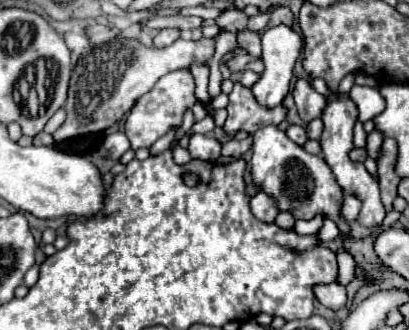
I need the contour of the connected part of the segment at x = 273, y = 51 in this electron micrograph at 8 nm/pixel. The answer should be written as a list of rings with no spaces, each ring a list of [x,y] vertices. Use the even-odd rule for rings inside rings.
[[[276,25],[276,27],[270,27],[264,31],[264,35],[262,35],[262,59],[266,63],[266,69],[264,69],[262,77],[252,87],[252,93],[258,99],[258,103],[268,105],[268,107],[282,103],[282,99],[290,91],[290,83],[294,77],[294,73],[292,73],[294,63],[296,63],[300,51],[302,51],[302,37],[292,27]]]

